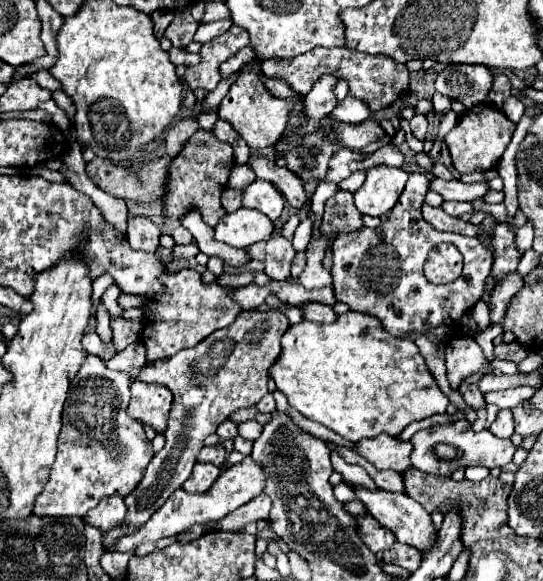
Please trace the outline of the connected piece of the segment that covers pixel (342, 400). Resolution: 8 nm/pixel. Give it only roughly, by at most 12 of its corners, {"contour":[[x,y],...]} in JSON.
{"contour":[[356,311],[292,325],[270,375],[354,443],[446,413],[416,343]]}

